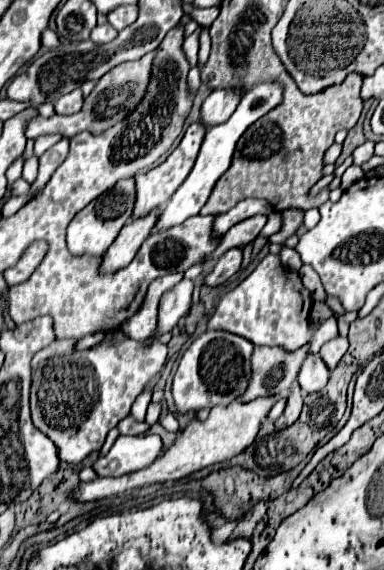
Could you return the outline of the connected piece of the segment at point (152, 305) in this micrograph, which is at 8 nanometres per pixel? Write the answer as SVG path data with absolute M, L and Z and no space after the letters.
M169 273L169 275L163 275L163 277L155 279L149 285L149 291L147 291L139 311L127 323L121 325L121 331L129 339L137 339L137 341L145 341L145 339L151 339L151 337L155 337L161 343L170 341L171 333L157 335L159 299L167 289L177 285L181 279L183 279L183 273Z

